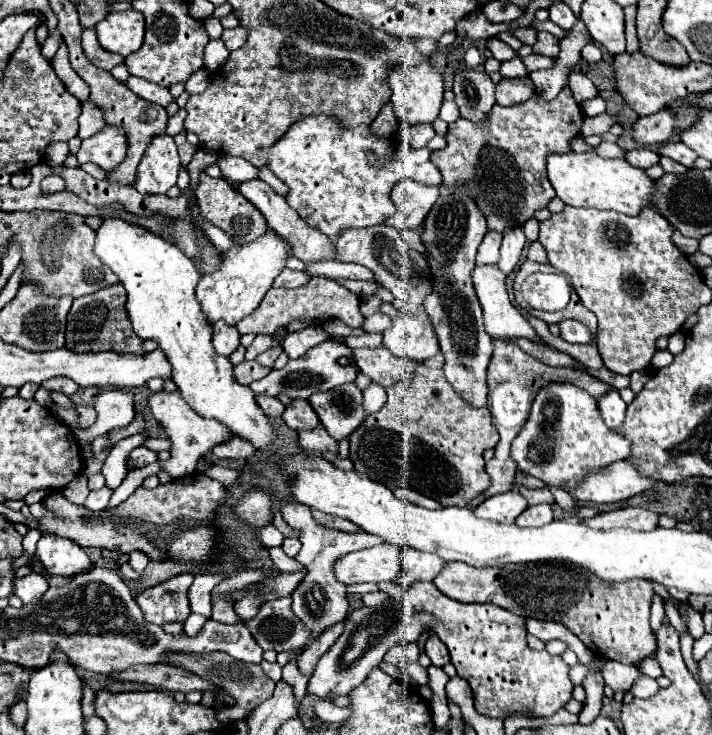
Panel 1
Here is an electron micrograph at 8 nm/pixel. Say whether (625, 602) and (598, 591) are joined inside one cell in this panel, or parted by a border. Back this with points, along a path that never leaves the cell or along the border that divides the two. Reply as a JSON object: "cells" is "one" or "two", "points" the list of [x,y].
{"cells":"one","points":[[612,599]]}

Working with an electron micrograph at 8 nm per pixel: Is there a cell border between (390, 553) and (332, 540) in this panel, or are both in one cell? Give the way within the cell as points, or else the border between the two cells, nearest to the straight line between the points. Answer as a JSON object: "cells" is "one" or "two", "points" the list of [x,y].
{"cells":"two","points":[[348,585],[340,582],[335,577],[333,567],[336,560],[342,559],[342,556],[350,552],[363,550],[385,541]]}

